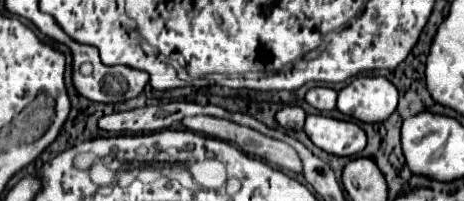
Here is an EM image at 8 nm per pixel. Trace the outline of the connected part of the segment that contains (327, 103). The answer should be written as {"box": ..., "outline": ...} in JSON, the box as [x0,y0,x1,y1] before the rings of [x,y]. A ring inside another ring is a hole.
{"box":[306,87,336,111],"outline":[[[314,87],[306,93],[306,103],[318,111],[332,111],[336,107],[336,91],[328,87]]]}

